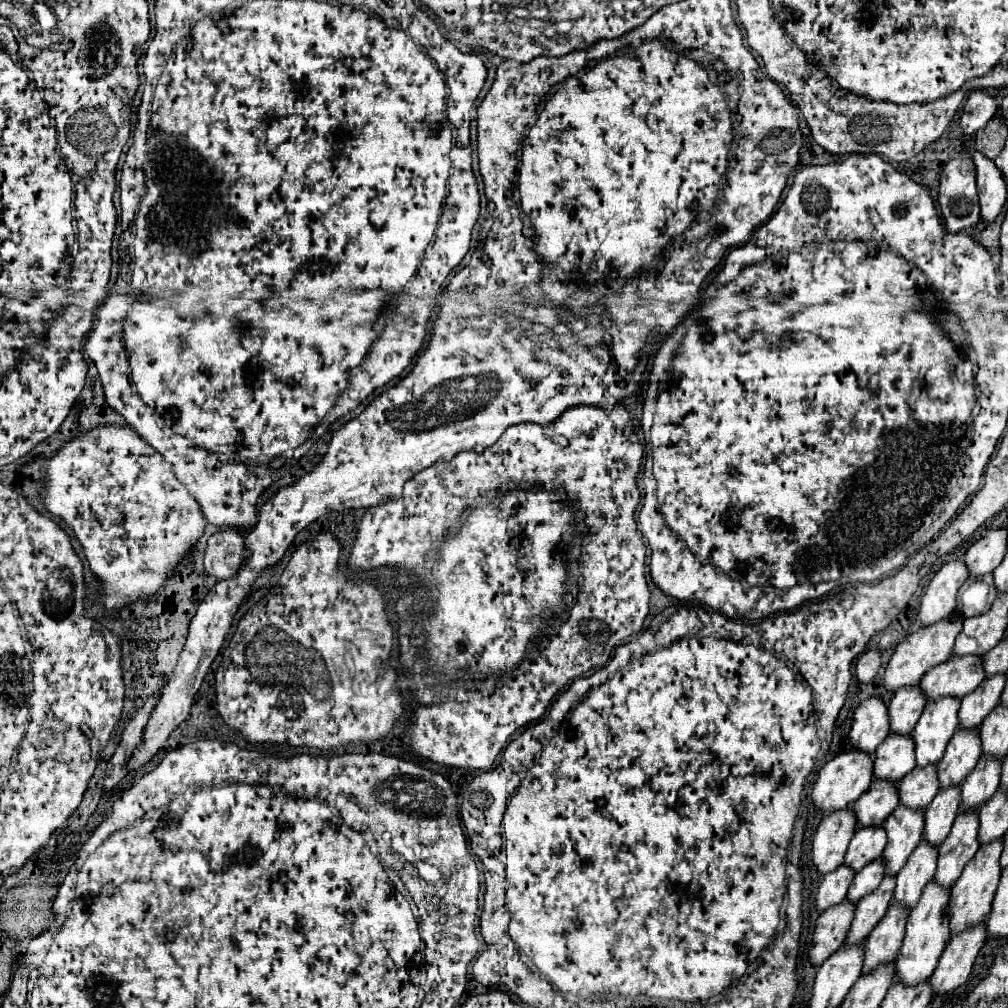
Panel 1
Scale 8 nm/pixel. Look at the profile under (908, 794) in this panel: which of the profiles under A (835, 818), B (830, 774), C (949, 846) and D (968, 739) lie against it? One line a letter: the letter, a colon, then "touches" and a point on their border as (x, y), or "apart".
A: apart
B: apart
C: apart
D: touches (937, 776)

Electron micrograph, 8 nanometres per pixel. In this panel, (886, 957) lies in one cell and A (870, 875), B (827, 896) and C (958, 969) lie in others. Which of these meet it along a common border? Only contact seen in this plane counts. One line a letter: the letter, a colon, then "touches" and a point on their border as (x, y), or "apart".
A: apart
B: apart
C: apart

